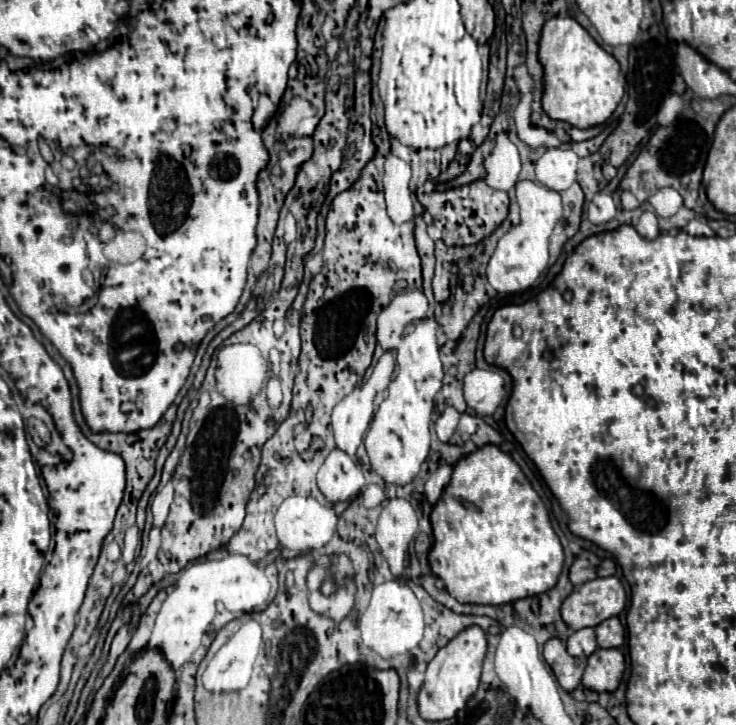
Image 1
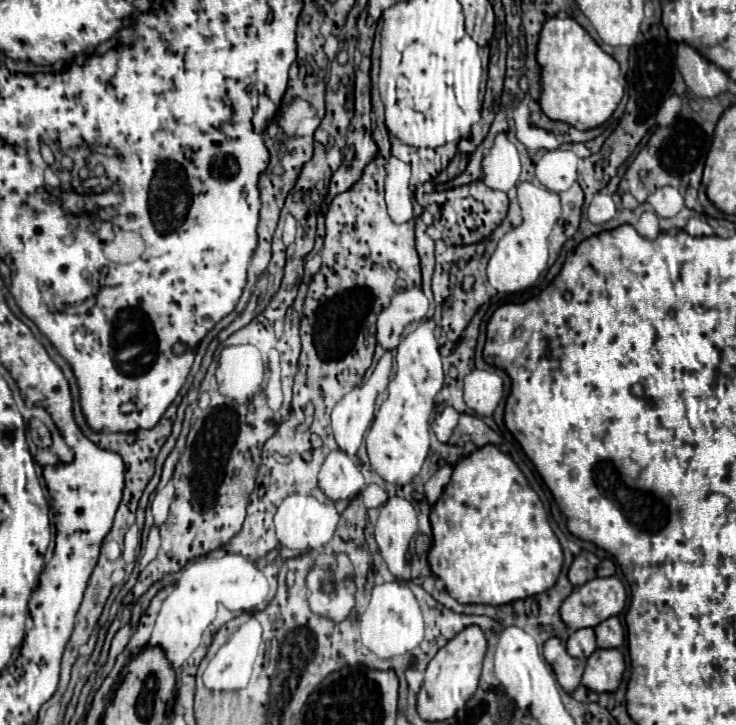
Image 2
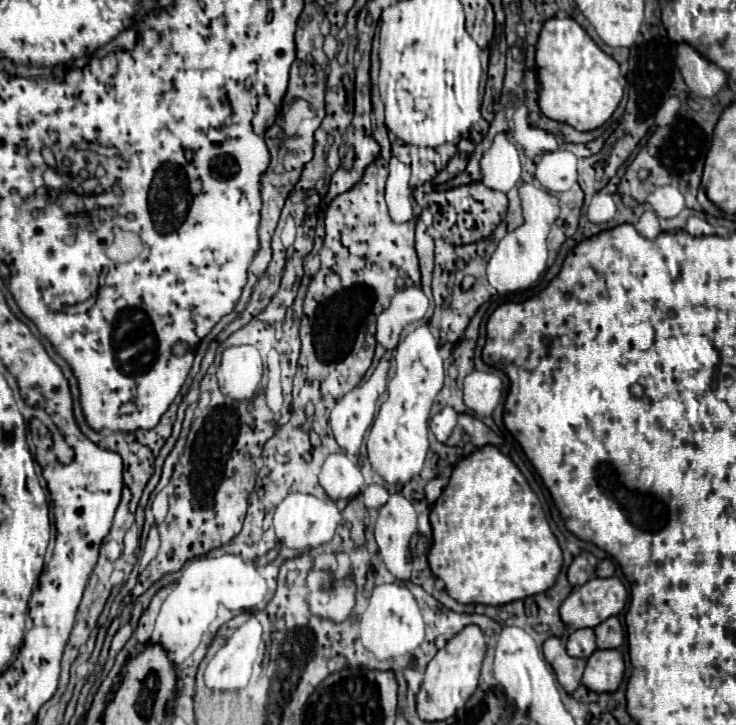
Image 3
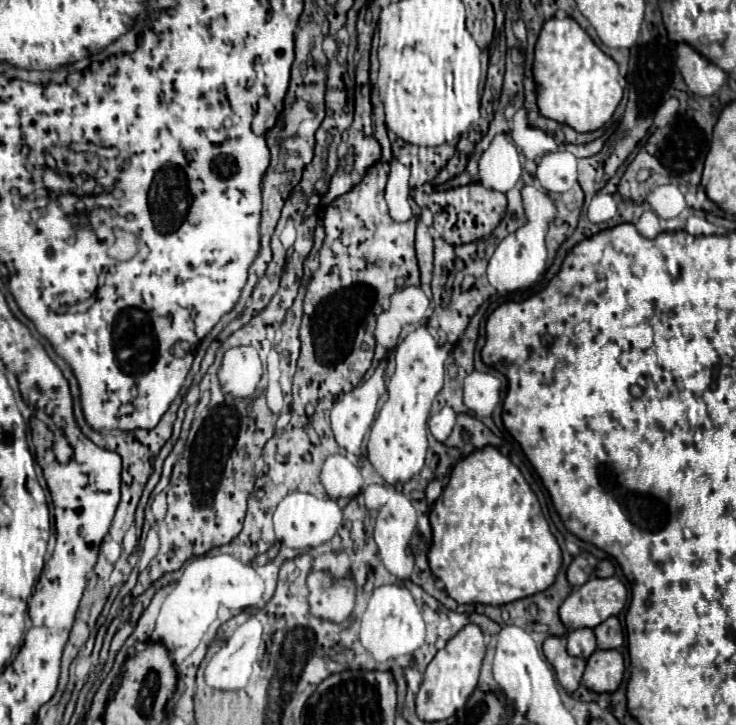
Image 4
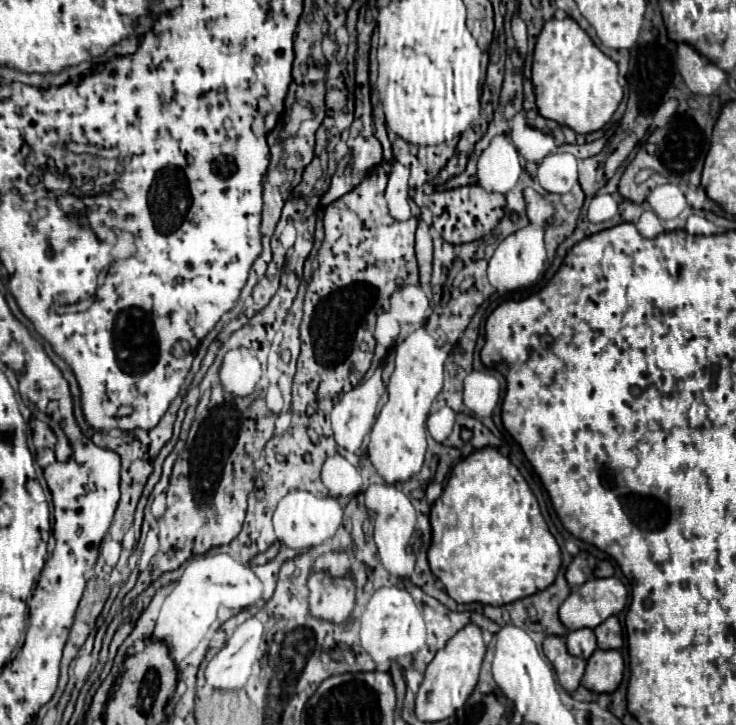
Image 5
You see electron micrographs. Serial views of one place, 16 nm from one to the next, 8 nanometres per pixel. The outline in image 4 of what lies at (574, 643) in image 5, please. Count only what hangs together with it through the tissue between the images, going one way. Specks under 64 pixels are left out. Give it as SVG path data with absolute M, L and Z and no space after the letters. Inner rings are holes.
M592 628L574 630L568 634L568 654L578 658L588 658L596 650L596 636Z

